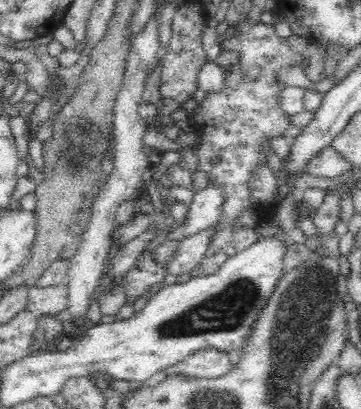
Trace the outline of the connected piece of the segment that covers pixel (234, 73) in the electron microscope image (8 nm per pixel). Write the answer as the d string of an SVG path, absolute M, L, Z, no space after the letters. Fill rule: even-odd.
M244 18L232 23L228 29L229 34L224 34L220 43L220 51L235 52L239 59L223 67L223 89L208 91L190 114L192 130L198 133L201 140L195 149L198 161L196 170L205 173L208 185L218 187L223 195L221 216L209 229L210 242L203 259L197 267L188 271L191 278L211 275L229 256L252 246L261 238L256 227L235 225L248 208L264 209L260 205L254 206L251 179L259 167L269 166L268 157L272 151L270 140L283 138L292 125L291 117L280 103L280 94L288 85L280 81L278 74L285 68L297 67L304 72L308 69L308 59L303 53L295 51L287 38L277 34L275 24L265 24L260 19L250 23L248 18ZM212 157L218 157L219 162L211 164L209 159Z

